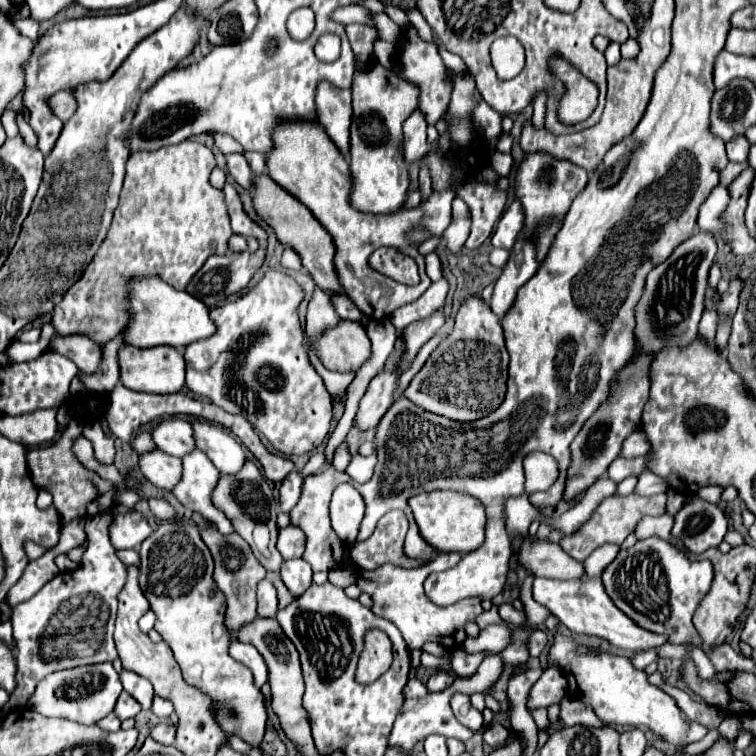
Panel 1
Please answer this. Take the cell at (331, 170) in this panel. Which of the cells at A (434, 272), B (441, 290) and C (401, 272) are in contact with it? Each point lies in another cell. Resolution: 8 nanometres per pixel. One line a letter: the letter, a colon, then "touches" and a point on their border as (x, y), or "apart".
A: touches (425, 271)
B: touches (411, 301)
C: touches (392, 277)

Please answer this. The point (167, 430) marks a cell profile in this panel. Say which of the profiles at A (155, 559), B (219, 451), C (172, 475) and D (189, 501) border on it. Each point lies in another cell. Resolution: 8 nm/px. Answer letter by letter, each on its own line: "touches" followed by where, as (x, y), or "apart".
A: apart
B: touches (192, 433)
C: touches (169, 453)
D: touches (188, 452)

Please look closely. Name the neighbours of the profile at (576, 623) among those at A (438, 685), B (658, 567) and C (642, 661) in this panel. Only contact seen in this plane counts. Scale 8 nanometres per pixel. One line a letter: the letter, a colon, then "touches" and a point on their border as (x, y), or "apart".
A: apart
B: touches (627, 614)
C: touches (644, 650)

